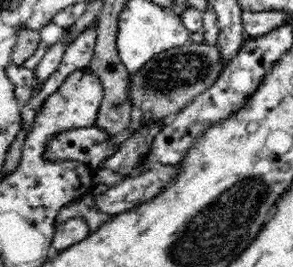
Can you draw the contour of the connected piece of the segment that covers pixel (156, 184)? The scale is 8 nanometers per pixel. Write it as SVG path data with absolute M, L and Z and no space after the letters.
M158 165L136 177L125 177L104 193L92 198L107 215L115 216L152 199L178 173L178 165Z

